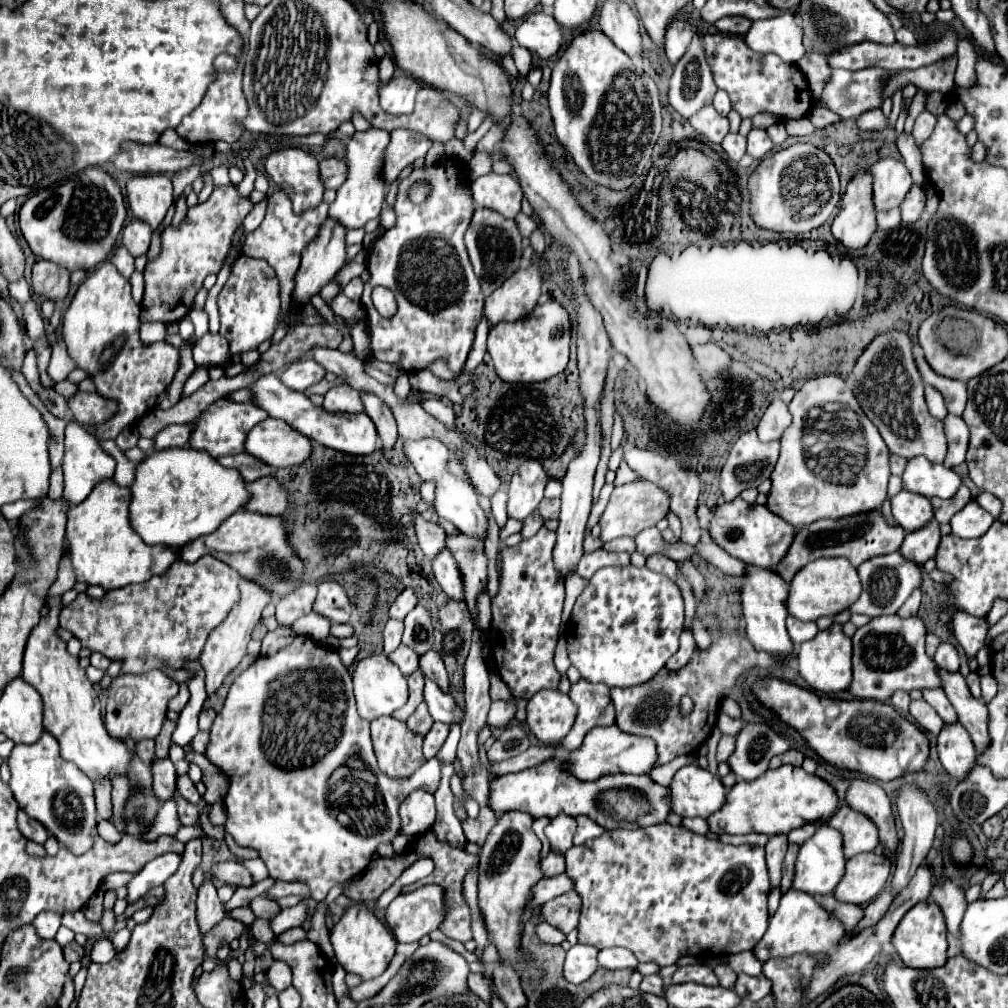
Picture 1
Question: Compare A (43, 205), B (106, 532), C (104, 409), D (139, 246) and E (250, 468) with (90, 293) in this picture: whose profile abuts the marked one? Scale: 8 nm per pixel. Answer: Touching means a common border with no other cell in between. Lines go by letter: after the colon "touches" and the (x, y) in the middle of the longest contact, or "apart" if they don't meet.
A: touches (98, 265)
B: touches (106, 439)
C: touches (116, 407)
D: apart
E: apart

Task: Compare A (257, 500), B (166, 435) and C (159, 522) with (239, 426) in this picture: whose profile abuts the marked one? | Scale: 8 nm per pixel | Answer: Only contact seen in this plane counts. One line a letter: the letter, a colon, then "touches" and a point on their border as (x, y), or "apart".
A: apart
B: touches (192, 432)
C: touches (202, 451)

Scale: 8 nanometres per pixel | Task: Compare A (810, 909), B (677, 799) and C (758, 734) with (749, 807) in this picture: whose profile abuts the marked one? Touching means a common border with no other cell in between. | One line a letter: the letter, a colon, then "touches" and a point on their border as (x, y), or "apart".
A: apart
B: touches (721, 806)
C: touches (754, 778)

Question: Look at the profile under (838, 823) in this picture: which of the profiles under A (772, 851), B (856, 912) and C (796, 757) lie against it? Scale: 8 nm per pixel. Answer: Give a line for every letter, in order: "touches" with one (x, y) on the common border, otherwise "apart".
A: apart
B: apart
C: apart

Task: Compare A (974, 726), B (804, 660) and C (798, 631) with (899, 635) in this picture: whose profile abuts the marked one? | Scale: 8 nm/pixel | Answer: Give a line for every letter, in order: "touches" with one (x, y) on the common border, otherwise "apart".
A: touches (940, 678)
B: touches (851, 664)
C: apart

